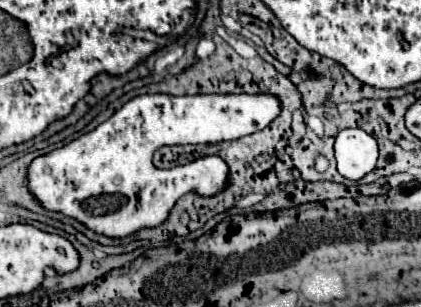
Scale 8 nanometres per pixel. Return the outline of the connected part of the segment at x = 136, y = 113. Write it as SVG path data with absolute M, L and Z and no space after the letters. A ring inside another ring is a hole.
M145 94L129 100L121 110L117 110L107 122L99 124L93 132L73 140L71 144L39 156L29 166L29 190L47 210L61 212L65 216L77 218L87 228L111 236L125 238L141 228L153 228L169 216L169 210L187 192L197 192L199 196L217 196L227 188L229 166L219 156L203 156L185 166L175 166L171 170L159 170L153 166L151 156L164 144L187 145L217 143L223 140L237 140L241 136L263 130L281 112L281 102L275 94L199 94L199 96L169 96L169 94ZM177 186L179 196L173 196Z

